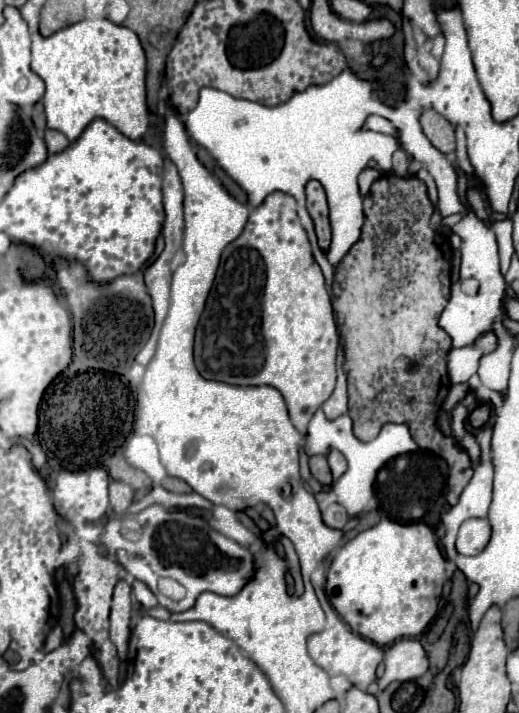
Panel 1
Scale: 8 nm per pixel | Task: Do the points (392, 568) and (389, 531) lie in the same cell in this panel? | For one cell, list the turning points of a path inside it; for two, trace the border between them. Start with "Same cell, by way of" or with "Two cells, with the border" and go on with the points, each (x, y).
Same cell, by way of (391, 550)

